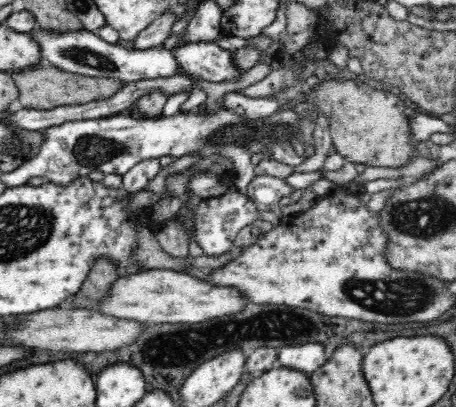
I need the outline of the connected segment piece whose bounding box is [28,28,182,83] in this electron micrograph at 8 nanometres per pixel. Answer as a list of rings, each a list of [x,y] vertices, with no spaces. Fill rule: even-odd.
[[[30,30],[32,41],[36,41],[40,49],[40,60],[48,60],[53,66],[68,73],[84,77],[101,77],[121,80],[123,83],[154,78],[168,78],[182,73],[172,50],[164,45],[146,50],[128,49],[125,43],[106,42],[90,30],[68,30],[68,32],[53,32],[53,30]]]

